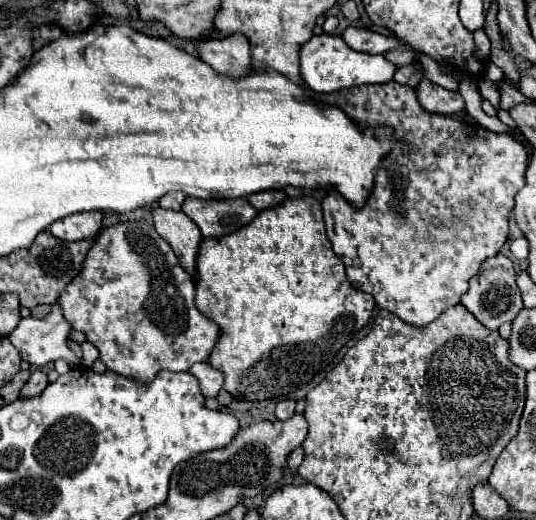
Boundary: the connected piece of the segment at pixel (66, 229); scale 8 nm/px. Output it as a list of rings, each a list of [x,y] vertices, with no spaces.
[[[88,211],[88,213],[76,213],[68,219],[60,219],[48,227],[48,231],[66,241],[82,241],[82,239],[94,239],[102,227],[104,213],[102,211]]]

